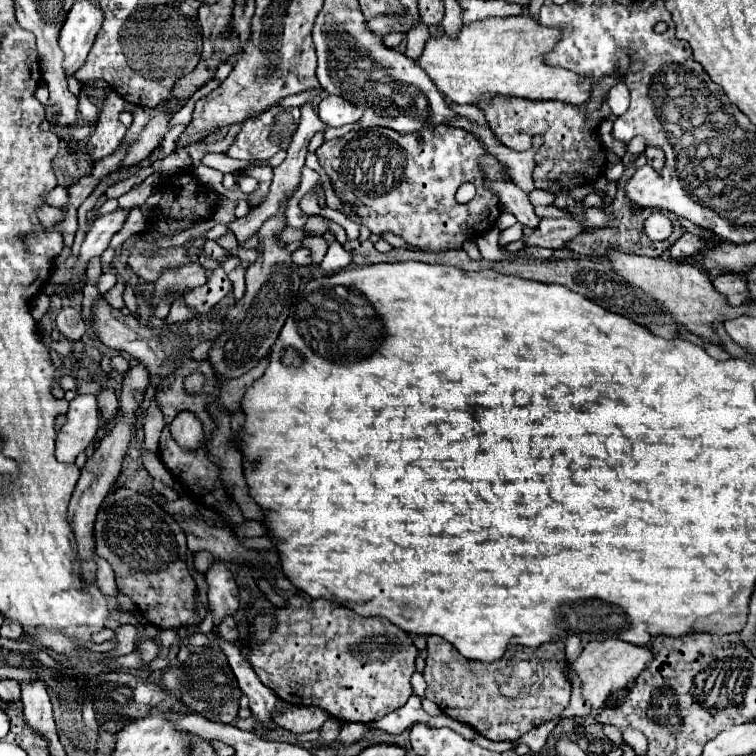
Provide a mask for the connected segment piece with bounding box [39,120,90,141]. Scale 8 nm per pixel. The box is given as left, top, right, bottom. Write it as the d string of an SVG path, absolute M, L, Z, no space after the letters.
M44 120L40 126L41 131L50 131L56 132L56 134L63 139L74 139L76 141L85 140L89 137L90 127L88 125L85 126L70 126L70 127L62 127L58 123L50 123L47 120Z

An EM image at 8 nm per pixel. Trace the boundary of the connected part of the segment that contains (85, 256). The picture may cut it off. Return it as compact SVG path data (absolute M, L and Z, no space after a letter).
M118 209L118 211L114 211L114 213L100 215L98 219L94 219L92 227L88 229L88 233L86 233L86 237L84 237L84 241L82 241L80 253L78 253L78 257L76 257L76 265L70 269L70 281L68 281L68 283L80 281L80 279L82 279L82 273L86 271L88 261L94 259L94 257L100 257L100 255L106 251L106 247L108 247L112 235L118 233L120 227L124 225L126 215L128 215L126 211Z

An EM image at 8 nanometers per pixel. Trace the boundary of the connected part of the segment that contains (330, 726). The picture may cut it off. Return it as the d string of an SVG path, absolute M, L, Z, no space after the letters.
M330 719L330 721L326 721L324 725L322 725L322 729L320 729L320 737L318 737L318 745L324 745L324 747L328 747L328 745L334 745L336 743L336 739L338 739L338 733L340 733L340 723L338 721L334 721L334 719Z

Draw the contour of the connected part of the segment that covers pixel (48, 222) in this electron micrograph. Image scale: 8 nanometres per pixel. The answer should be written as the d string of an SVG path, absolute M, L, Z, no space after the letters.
M44 204L38 209L38 218L42 225L48 228L56 224L59 219L62 218L62 211L58 208Z

